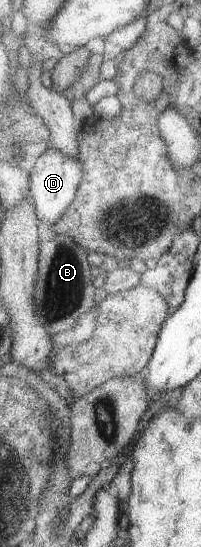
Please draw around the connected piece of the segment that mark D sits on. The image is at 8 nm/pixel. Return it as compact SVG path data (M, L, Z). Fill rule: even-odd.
M48 147L38 157L31 172L31 195L35 199L34 204L38 211L39 219L41 223L52 227L53 224L64 218L66 211L72 205L81 184L84 182L84 161L80 157L64 154L57 148Z

